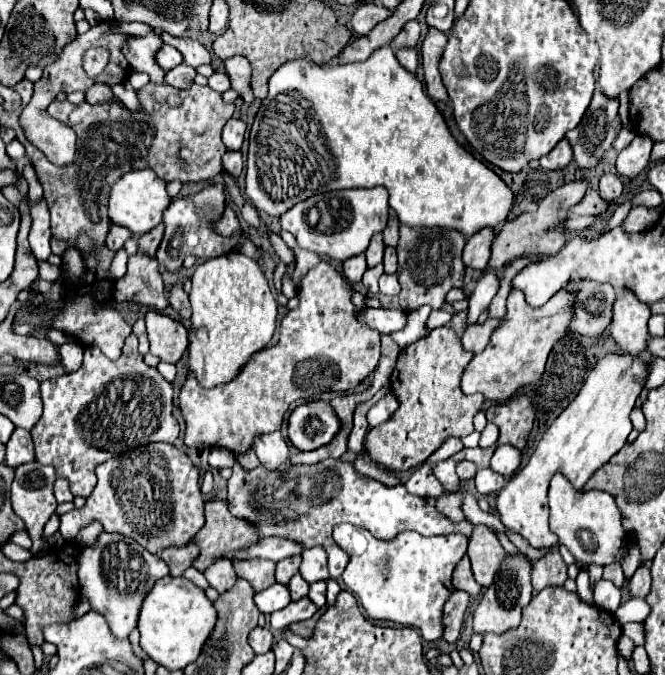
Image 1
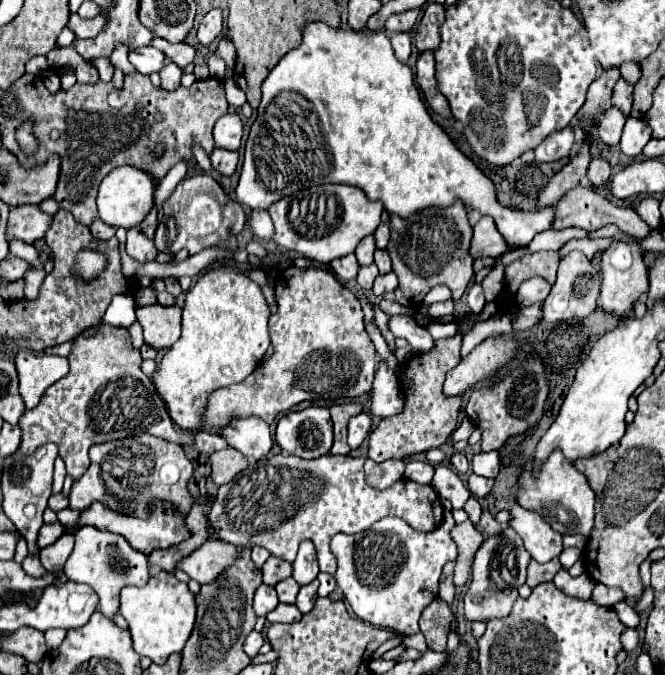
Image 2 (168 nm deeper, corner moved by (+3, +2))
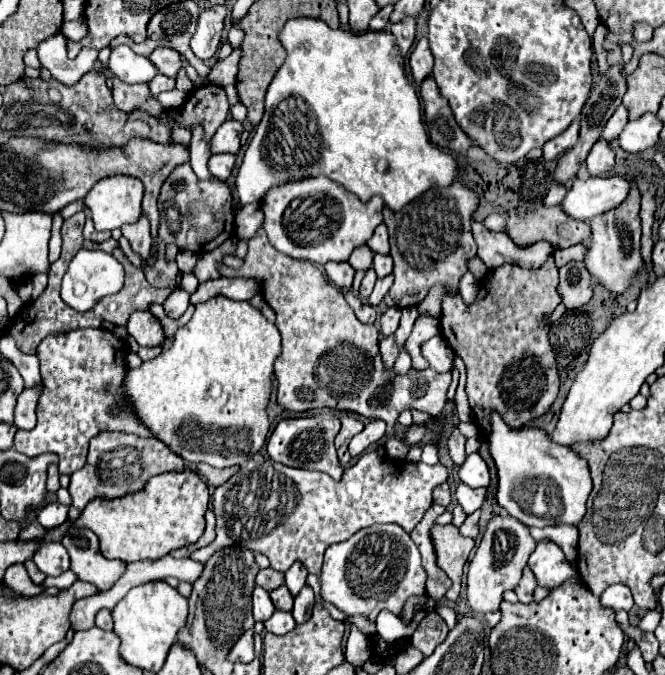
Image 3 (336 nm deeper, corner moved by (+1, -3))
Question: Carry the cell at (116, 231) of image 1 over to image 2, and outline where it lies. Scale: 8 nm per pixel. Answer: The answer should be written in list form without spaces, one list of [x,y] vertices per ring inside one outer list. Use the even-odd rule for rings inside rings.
[[[96,219],[96,221],[90,225],[90,231],[92,231],[92,235],[94,235],[98,241],[106,241],[106,239],[114,237],[114,233],[116,233],[114,227],[110,227],[108,223],[102,223],[100,219]]]

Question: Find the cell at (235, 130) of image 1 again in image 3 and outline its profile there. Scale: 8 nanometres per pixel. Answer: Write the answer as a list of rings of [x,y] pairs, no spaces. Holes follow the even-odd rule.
[[[226,120],[214,134],[214,138],[210,140],[212,152],[220,154],[220,152],[230,152],[230,154],[238,154],[240,150],[240,134],[242,134],[242,124],[236,120]]]

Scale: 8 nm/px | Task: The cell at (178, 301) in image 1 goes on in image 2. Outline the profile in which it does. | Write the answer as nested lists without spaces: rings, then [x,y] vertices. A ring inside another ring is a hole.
[[[156,279],[156,281],[154,281],[154,285],[156,285],[157,291],[162,291],[162,288],[165,288],[166,291],[175,297],[178,297],[182,293],[181,286],[177,279]]]

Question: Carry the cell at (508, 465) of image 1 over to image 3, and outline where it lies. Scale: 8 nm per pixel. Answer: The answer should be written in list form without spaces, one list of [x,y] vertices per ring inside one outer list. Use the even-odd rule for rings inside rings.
[[[478,452],[466,456],[464,464],[458,468],[458,478],[468,484],[470,488],[480,488],[490,484],[490,472],[486,462],[480,458]]]

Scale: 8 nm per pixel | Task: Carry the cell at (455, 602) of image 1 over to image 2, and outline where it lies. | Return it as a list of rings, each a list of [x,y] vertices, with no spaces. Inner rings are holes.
[[[434,599],[420,617],[420,631],[426,637],[426,643],[432,651],[444,651],[446,649],[446,637],[450,633],[454,621],[454,613],[450,605],[442,599]]]

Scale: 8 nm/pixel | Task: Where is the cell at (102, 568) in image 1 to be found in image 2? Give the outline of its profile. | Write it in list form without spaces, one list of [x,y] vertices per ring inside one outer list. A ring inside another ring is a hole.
[[[84,525],[82,529],[78,529],[78,533],[74,537],[76,537],[76,545],[74,545],[70,559],[64,565],[64,575],[70,581],[90,585],[100,597],[98,609],[108,619],[114,619],[114,615],[118,613],[118,607],[120,607],[120,591],[126,585],[142,587],[148,583],[148,579],[150,579],[148,557],[146,557],[146,553],[132,549],[130,543],[122,535],[116,535],[112,531],[102,531],[92,525]]]

